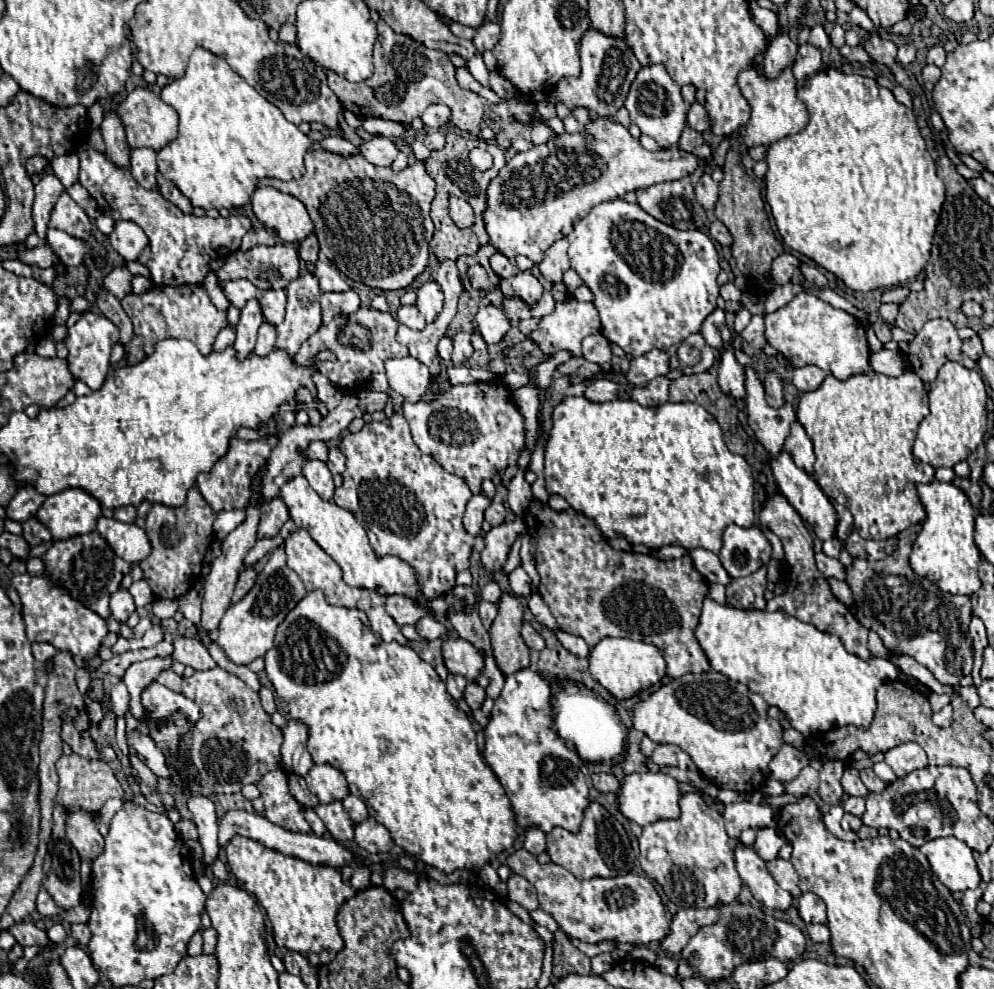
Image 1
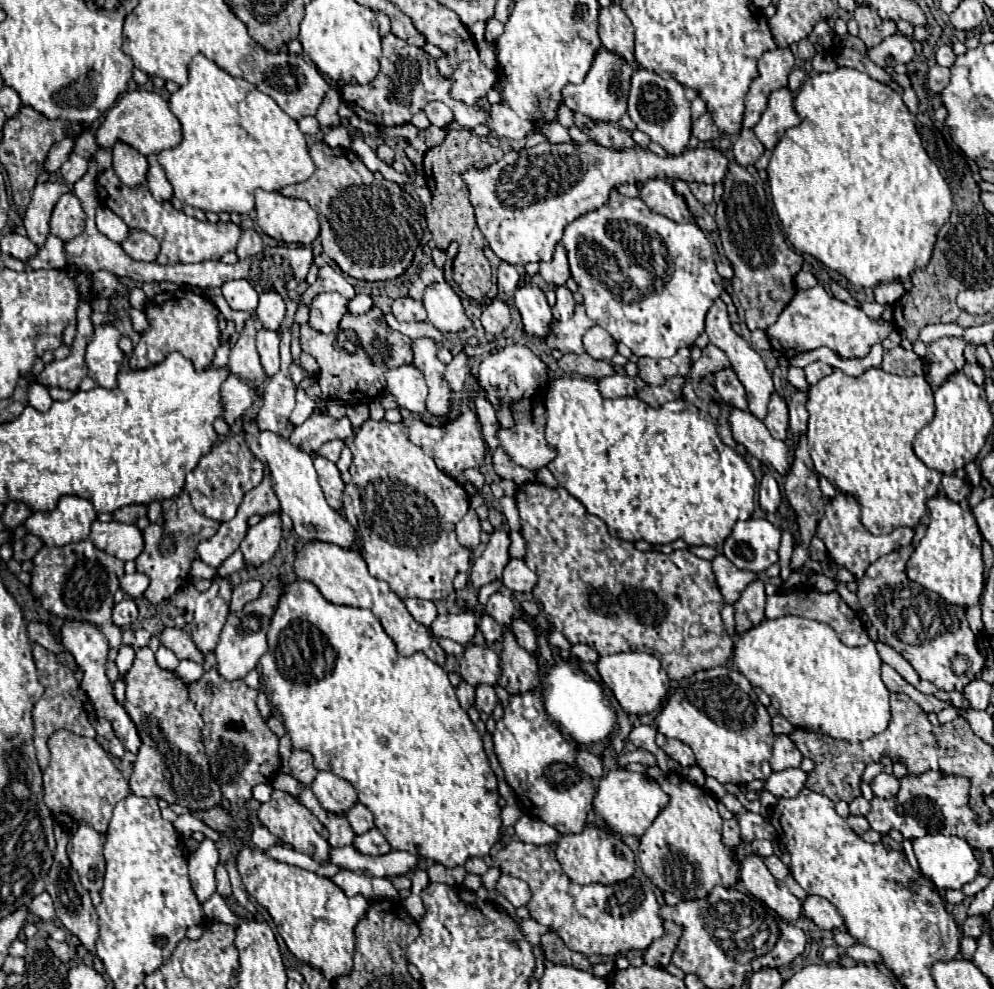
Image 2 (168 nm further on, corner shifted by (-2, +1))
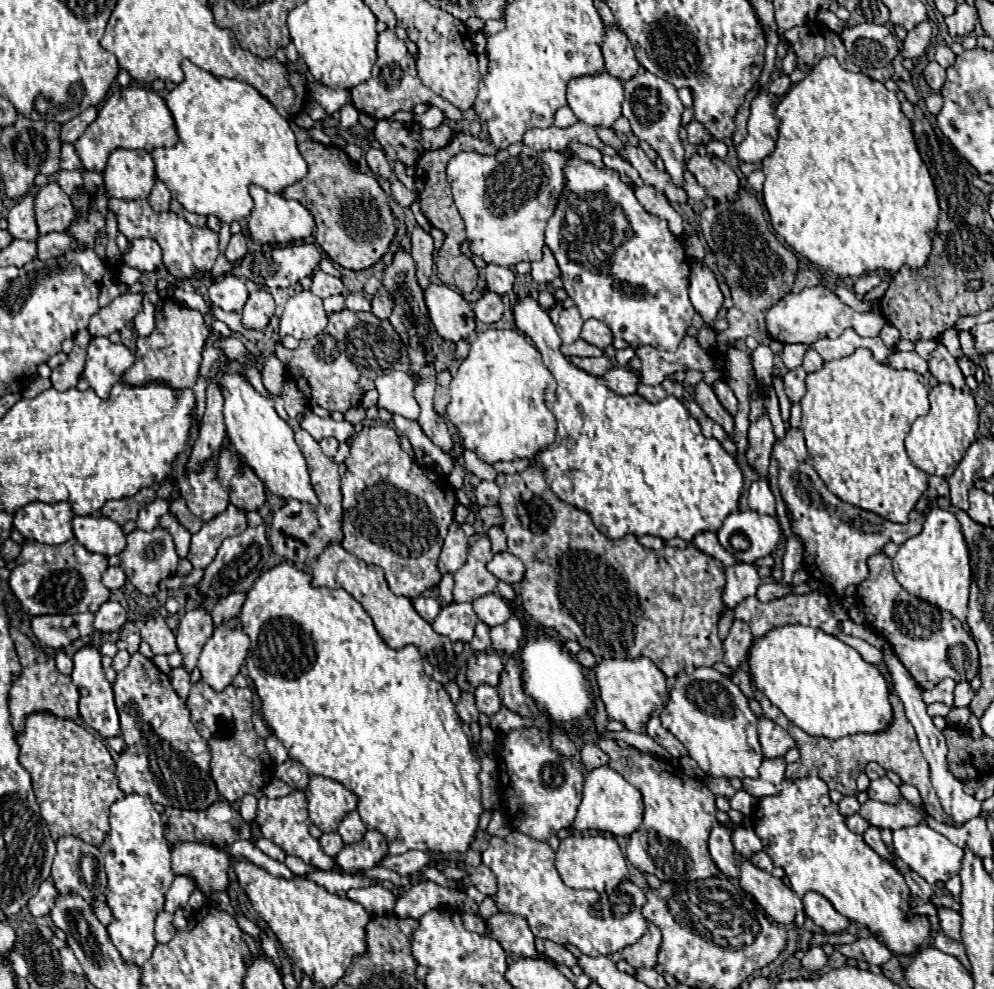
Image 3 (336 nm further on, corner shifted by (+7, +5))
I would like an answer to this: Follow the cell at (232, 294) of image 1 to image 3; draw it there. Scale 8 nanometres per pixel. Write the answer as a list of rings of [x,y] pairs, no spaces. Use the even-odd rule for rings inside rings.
[[[226,276],[222,282],[212,282],[210,290],[208,290],[210,302],[222,310],[234,310],[234,312],[242,312],[246,300],[248,300],[248,290],[242,278],[236,276]]]

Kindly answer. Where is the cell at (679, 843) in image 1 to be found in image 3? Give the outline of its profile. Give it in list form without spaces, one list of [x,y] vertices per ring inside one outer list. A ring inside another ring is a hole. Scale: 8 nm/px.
[[[598,740],[598,748],[602,748],[610,760],[608,766],[622,774],[632,786],[636,786],[644,796],[644,820],[640,828],[630,836],[626,856],[628,860],[644,874],[654,874],[662,882],[684,882],[684,880],[700,880],[718,874],[716,864],[708,852],[708,836],[712,826],[716,824],[716,796],[708,790],[708,786],[692,776],[686,776],[680,768],[672,766],[666,760],[658,760],[646,752],[640,752],[634,746],[620,746],[616,740]]]

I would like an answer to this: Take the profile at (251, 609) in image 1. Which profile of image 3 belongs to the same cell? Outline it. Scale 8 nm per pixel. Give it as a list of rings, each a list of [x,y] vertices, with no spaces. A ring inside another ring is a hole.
[[[238,618],[218,626],[198,658],[202,680],[216,692],[230,686],[246,660],[248,646],[250,638],[242,632]]]

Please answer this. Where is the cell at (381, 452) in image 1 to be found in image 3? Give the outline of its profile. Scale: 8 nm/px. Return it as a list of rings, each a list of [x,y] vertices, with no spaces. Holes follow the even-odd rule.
[[[390,426],[362,428],[350,440],[350,456],[346,458],[348,472],[342,476],[344,494],[344,550],[358,556],[366,564],[380,566],[384,570],[386,582],[396,596],[418,598],[426,590],[436,588],[442,574],[438,572],[438,556],[442,550],[448,526],[454,520],[456,496],[448,480],[438,476],[434,470],[418,466],[414,458],[402,452],[398,442],[398,432]]]

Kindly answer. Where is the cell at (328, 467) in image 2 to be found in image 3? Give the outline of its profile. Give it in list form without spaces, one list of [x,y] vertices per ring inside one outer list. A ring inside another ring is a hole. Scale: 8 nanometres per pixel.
[[[302,428],[296,430],[296,444],[300,446],[300,450],[306,458],[306,466],[308,466],[308,472],[310,472],[310,482],[312,482],[312,488],[318,496],[318,504],[308,506],[304,502],[286,500],[286,504],[278,512],[274,512],[274,516],[272,516],[268,540],[270,540],[272,550],[278,556],[294,562],[296,566],[310,568],[310,564],[324,552],[326,546],[342,542],[340,474],[338,474],[338,464],[320,450],[320,444],[306,430],[302,430]]]

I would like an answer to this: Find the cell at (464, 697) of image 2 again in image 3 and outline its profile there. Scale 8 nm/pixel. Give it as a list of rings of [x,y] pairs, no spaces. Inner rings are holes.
[[[462,692],[462,698],[460,698],[460,702],[456,704],[456,710],[458,710],[462,722],[466,722],[466,724],[476,722],[476,720],[478,720],[478,714],[480,714],[478,708],[476,708],[474,696],[468,694],[468,692]]]

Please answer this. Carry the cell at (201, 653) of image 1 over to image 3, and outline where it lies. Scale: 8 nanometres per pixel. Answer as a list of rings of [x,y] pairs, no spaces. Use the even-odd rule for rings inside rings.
[[[162,616],[148,618],[144,628],[140,630],[140,636],[144,642],[150,644],[154,654],[172,654],[178,650],[174,632],[166,626],[166,620]]]

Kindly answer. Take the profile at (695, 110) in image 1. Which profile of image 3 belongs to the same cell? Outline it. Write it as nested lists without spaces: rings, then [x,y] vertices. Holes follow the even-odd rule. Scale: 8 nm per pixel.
[[[692,120],[688,126],[688,142],[692,144],[708,144],[712,140],[712,134],[698,122],[698,120]]]

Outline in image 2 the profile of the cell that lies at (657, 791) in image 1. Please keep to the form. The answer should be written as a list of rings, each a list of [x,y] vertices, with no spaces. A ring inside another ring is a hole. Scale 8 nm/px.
[[[611,770],[605,778],[599,782],[597,796],[593,800],[595,810],[599,816],[619,834],[631,834],[631,836],[643,836],[643,832],[651,826],[651,822],[657,818],[657,814],[669,804],[669,796],[661,790],[661,786],[649,778],[647,774],[637,774],[629,770]]]

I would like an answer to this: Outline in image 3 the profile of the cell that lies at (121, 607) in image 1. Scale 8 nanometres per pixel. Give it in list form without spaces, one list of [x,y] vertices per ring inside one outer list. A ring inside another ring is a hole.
[[[110,600],[110,602],[104,602],[104,604],[100,606],[100,610],[96,612],[96,618],[94,618],[92,628],[94,628],[96,632],[106,632],[106,634],[110,634],[110,632],[120,630],[120,628],[124,626],[124,622],[126,622],[126,610],[122,608],[120,602]]]

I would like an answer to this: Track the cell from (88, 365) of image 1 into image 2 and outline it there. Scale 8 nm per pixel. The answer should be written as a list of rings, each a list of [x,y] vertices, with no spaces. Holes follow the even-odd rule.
[[[113,324],[93,326],[93,338],[85,348],[85,364],[89,368],[89,378],[101,388],[117,386],[117,372],[123,362],[123,352],[119,350],[119,330]]]

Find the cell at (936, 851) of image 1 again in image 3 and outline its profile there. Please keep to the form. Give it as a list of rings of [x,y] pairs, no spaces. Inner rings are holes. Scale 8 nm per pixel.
[[[920,822],[920,824],[912,826],[912,828],[894,830],[892,836],[894,836],[894,840],[892,840],[894,854],[902,862],[906,862],[916,874],[920,874],[928,884],[934,884],[938,880],[946,882],[946,880],[950,880],[952,876],[956,876],[960,872],[960,860],[962,860],[964,850],[958,848],[956,844],[952,844],[946,836],[932,830],[928,824]]]

